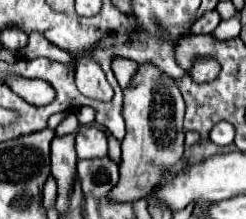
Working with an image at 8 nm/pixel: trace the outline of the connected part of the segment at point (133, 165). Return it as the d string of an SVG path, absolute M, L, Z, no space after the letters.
M139 64L135 76L123 90L123 118L127 126L127 134L121 142L123 158L119 168L119 182L111 190L111 198L117 202L133 202L137 198L145 198L147 190L159 182L161 170L171 168L183 158L183 114L185 102L175 86L175 80L153 66Z

